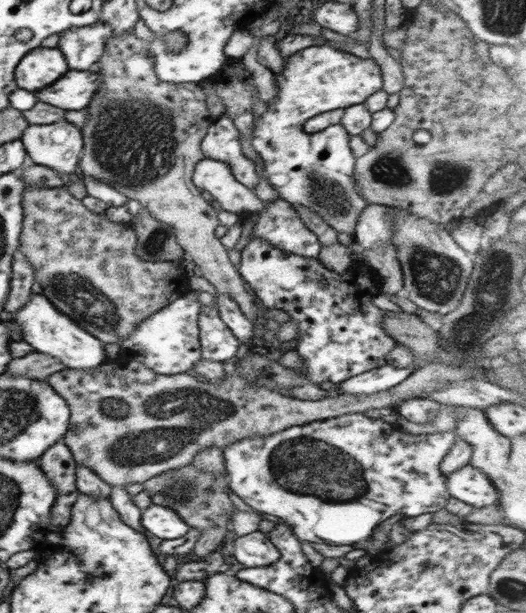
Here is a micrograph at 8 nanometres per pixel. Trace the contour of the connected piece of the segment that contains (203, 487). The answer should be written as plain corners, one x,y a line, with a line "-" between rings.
193,463
187,464
186,466
181,466
174,470
168,472
163,472
150,480
147,480
143,483
144,489
146,489
151,496
152,502
154,504
165,506
176,511
176,514
180,515
180,518
187,522
190,528
196,528
202,532
200,538
195,543
193,553
199,557
206,557
209,554
212,554
219,547
223,546
222,542
224,541
225,534
228,530
231,530
230,521
226,520
226,516
234,514
232,511
232,503
228,498
228,492
230,490
228,482
224,474
208,474
207,472
202,472
198,470

